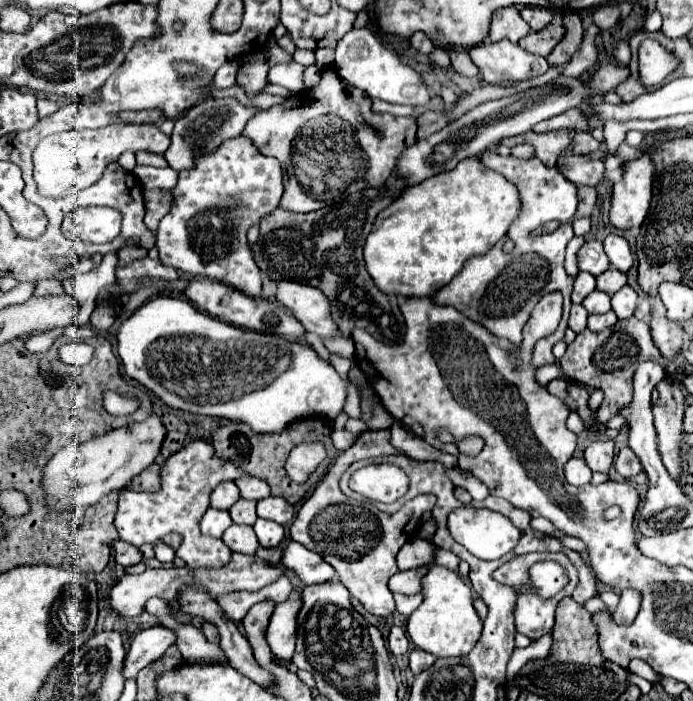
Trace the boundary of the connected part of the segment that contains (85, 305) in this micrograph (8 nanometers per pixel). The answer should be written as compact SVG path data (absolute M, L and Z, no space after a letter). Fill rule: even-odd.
M107 253L97 269L63 281L67 293L71 293L77 299L77 317L75 317L77 325L89 323L89 315L95 309L95 297L99 289L115 281L115 263L117 263L117 253Z

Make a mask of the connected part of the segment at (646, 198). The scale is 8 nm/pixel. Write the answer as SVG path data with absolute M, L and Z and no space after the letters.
M643 153L635 161L627 161L623 167L623 177L613 185L609 219L619 229L635 229L647 217L651 203L651 183L653 183L653 163L649 153Z

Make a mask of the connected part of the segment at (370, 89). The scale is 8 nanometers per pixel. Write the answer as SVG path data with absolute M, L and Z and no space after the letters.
M351 29L339 43L337 43L337 59L335 69L337 73L353 87L365 91L373 99L399 103L399 105L425 105L429 101L429 93L423 85L423 79L407 65L399 61L399 57L381 45L379 37L369 29Z

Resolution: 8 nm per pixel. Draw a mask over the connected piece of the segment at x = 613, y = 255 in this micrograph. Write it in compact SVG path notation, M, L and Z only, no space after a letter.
M609 235L603 241L603 245L605 245L605 253L607 253L611 265L615 265L619 271L627 273L633 265L633 253L629 249L629 243L619 235Z

